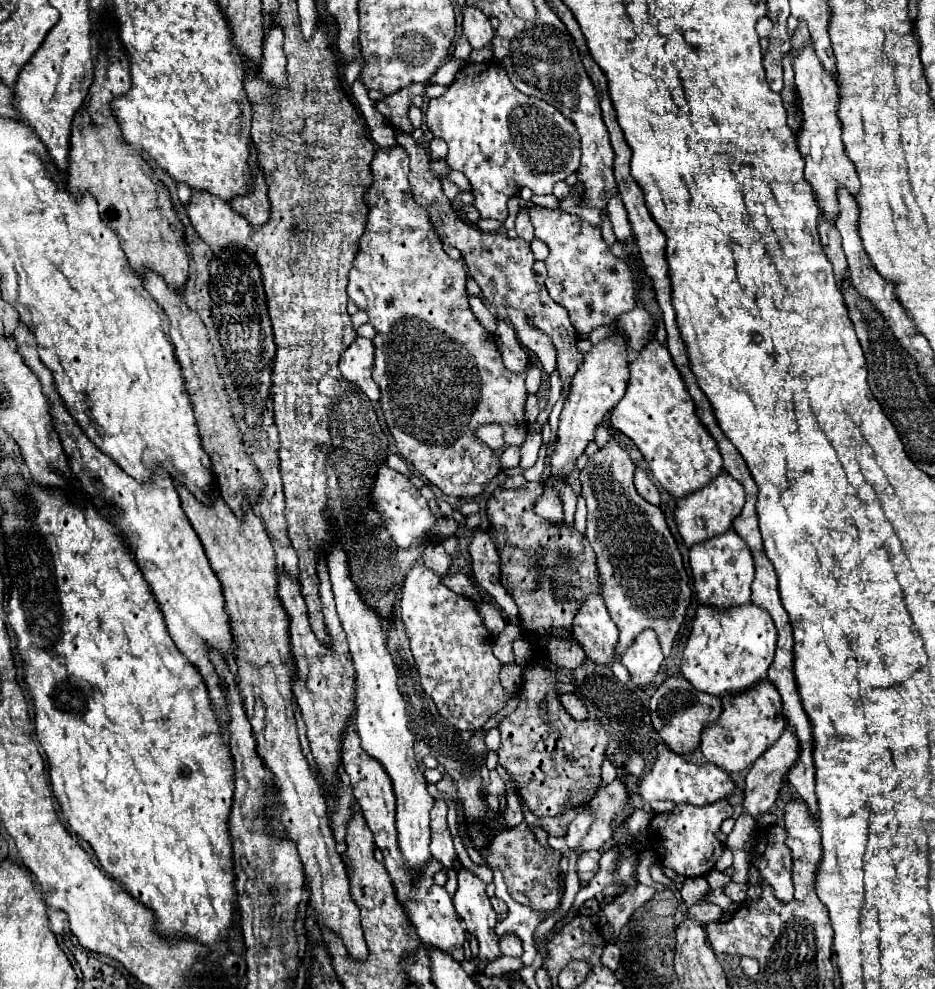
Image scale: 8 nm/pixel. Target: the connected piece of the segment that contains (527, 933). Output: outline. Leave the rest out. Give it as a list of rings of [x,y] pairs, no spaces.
[[[492,867],[492,873],[494,873],[494,885],[496,885],[496,895],[502,897],[510,909],[510,915],[505,920],[497,922],[495,927],[495,933],[501,937],[504,933],[511,932],[516,933],[520,939],[522,939],[522,945],[524,945],[524,953],[522,953],[522,963],[528,967],[534,957],[536,957],[536,947],[534,947],[534,931],[536,927],[546,921],[548,917],[556,915],[560,911],[560,907],[556,911],[536,911],[532,907],[526,907],[526,905],[520,905],[516,903],[508,889],[506,889],[506,883],[504,883],[504,877],[502,877],[502,871]]]

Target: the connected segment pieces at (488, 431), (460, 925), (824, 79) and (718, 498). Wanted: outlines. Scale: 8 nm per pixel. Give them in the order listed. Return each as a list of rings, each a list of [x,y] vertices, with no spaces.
[[[497,424],[480,425],[476,429],[476,436],[490,448],[502,447],[503,429]]]
[[[432,859],[432,865],[428,865],[428,873],[424,873],[424,881],[420,881],[420,889],[416,889],[416,893],[412,893],[412,901],[408,901],[406,905],[406,913],[408,919],[412,921],[412,925],[416,927],[416,933],[420,937],[420,941],[424,945],[436,947],[448,955],[452,955],[456,961],[464,961],[464,921],[460,921],[460,917],[456,917],[456,911],[452,909],[452,897],[450,893],[436,885],[434,881],[434,873],[440,871],[442,865]]]
[[[806,45],[802,51],[798,51],[798,55],[794,57],[794,73],[796,73],[796,89],[800,95],[800,111],[802,111],[802,125],[796,131],[796,141],[798,141],[798,149],[806,161],[806,181],[812,185],[816,203],[820,207],[820,211],[824,213],[822,217],[826,221],[836,221],[840,209],[838,209],[838,189],[846,187],[850,191],[850,195],[858,195],[860,191],[860,181],[856,175],[856,169],[852,165],[852,161],[848,159],[844,145],[842,145],[842,127],[840,127],[840,119],[838,119],[838,85],[834,83],[832,75],[826,73],[826,69],[820,65],[820,59],[816,57],[816,53],[812,53],[812,45]]]
[[[726,471],[720,473],[720,477],[716,475],[708,485],[704,485],[702,489],[682,497],[676,501],[676,509],[674,509],[674,519],[676,519],[676,525],[678,525],[678,531],[684,539],[684,543],[688,547],[704,541],[704,539],[710,539],[718,533],[724,533],[732,527],[732,519],[740,513],[744,505],[744,489],[742,485],[730,477]]]

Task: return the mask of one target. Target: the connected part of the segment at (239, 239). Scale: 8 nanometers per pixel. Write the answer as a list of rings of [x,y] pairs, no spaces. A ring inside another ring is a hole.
[[[194,191],[186,211],[198,235],[214,249],[222,249],[226,245],[246,245],[250,239],[248,221],[234,213],[228,201],[212,193]]]

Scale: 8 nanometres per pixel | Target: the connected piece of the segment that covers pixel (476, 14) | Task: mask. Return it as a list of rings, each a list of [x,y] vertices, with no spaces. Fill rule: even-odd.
[[[474,5],[462,7],[462,31],[474,49],[482,49],[494,37],[494,29],[490,25],[488,15]]]

